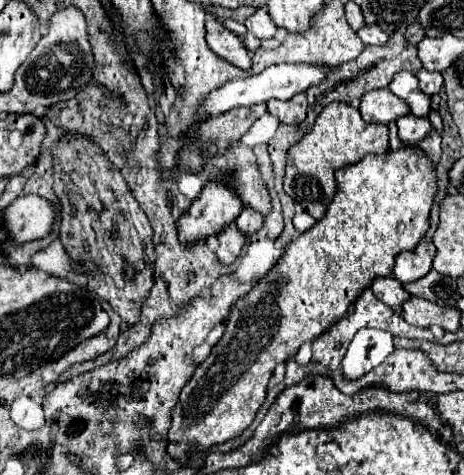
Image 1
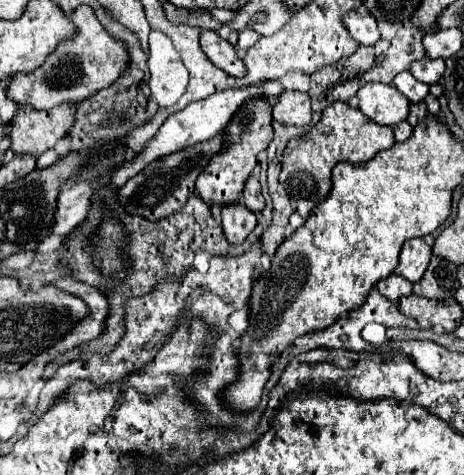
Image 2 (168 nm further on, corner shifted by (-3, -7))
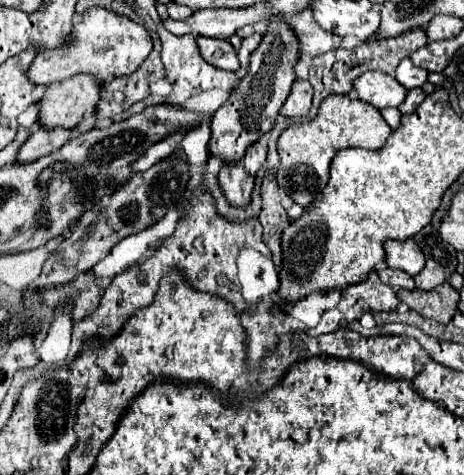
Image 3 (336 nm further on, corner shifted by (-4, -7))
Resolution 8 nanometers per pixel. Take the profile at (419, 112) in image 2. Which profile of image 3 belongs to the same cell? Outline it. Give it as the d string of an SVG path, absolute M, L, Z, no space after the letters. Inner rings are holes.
M420 87L410 89L408 95L406 95L406 99L404 99L404 103L402 103L398 109L400 109L404 115L410 113L410 111L416 111L416 107L424 101L424 97L426 97L426 95L424 95L424 91L422 91Z

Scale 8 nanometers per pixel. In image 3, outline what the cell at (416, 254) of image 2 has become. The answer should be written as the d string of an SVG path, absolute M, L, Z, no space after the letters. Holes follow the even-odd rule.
M414 239L388 241L384 243L386 265L394 269L404 269L408 275L418 275L424 269L424 253L414 243Z

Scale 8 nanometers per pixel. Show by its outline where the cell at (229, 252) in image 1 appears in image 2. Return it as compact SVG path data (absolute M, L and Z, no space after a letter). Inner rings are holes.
M241 203L223 207L221 217L223 217L223 233L231 245L241 245L257 225L257 215L251 213Z

